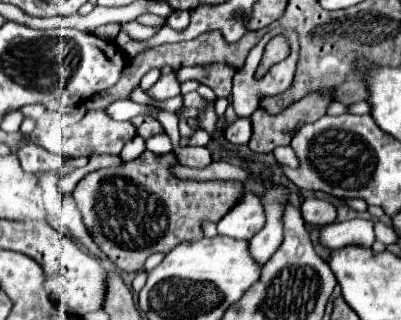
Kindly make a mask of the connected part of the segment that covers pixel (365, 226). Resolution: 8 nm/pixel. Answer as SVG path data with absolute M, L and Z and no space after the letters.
M347 220L347 222L335 222L319 232L319 244L327 250L335 250L347 244L363 244L371 246L375 242L375 232L373 232L373 220Z

